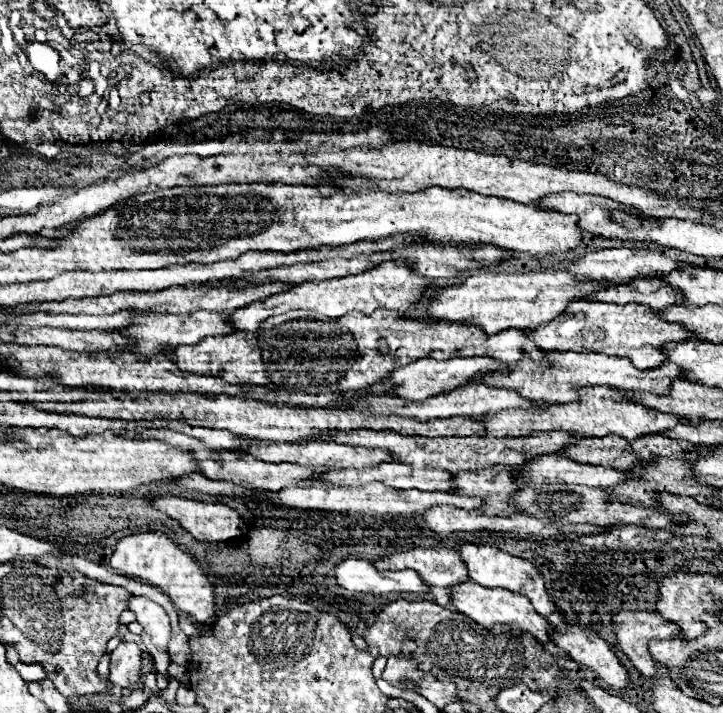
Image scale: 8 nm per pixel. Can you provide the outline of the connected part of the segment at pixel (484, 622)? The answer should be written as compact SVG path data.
M464 581L464 583L458 583L452 587L452 603L458 611L462 611L466 617L480 623L482 627L494 627L500 623L504 627L510 627L516 633L532 635L540 645L546 645L550 641L550 623L534 611L532 603L528 603L528 599L524 599L524 595L516 595L516 593L504 591L504 589L488 589L478 583Z

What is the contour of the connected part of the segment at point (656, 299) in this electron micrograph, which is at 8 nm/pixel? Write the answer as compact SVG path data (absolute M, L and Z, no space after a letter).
M632 279L632 283L608 285L596 293L590 293L588 299L608 301L608 303L640 303L652 309L662 309L674 303L682 303L676 289L666 283L658 283L658 279Z

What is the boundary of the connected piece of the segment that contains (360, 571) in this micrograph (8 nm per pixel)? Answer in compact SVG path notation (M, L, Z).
M362 559L342 561L336 569L336 579L348 591L362 591L372 595L388 595L394 591L430 593L428 583L420 581L420 575L416 575L416 571L376 571L370 561Z

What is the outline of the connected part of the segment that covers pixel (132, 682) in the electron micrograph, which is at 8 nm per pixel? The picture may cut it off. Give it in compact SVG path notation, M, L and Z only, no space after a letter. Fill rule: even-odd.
M122 641L110 653L110 677L114 685L126 689L142 687L142 649L136 643Z

